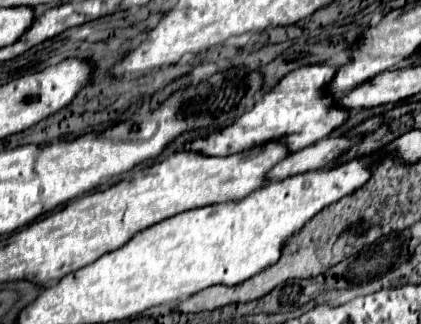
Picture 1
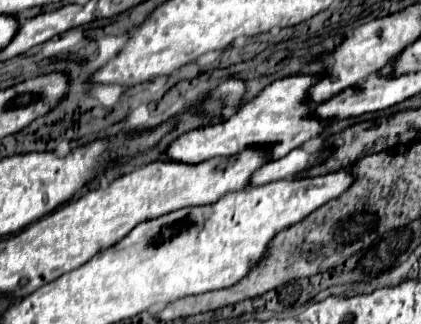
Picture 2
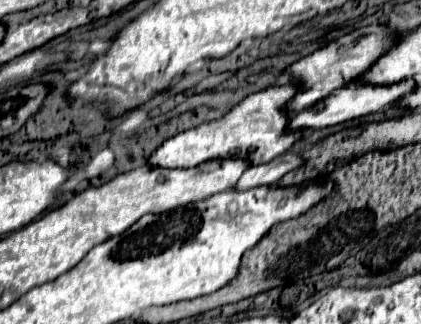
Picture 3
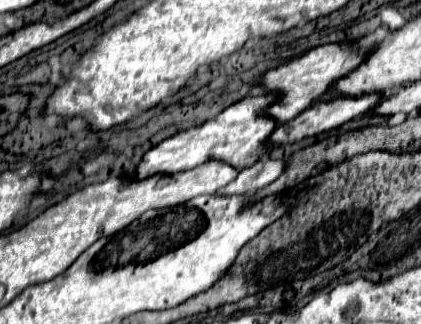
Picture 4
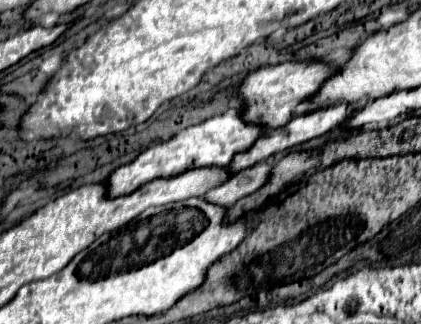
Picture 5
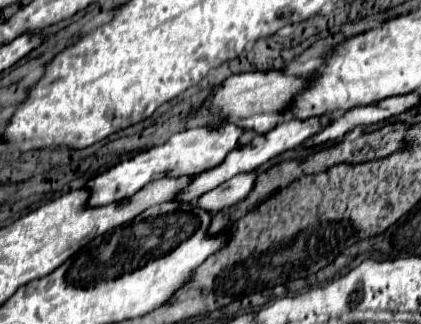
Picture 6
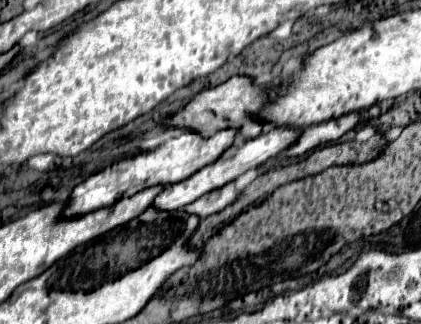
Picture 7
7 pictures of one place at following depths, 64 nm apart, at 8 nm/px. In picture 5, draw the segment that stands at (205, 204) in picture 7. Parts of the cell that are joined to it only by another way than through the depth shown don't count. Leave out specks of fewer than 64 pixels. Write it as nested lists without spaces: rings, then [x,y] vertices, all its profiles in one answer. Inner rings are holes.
[[[260,162],[252,168],[238,172],[236,176],[230,176],[224,184],[220,184],[220,188],[212,188],[212,192],[206,192],[204,198],[212,204],[232,206],[236,200],[256,192],[268,180],[268,176],[270,176],[270,164]]]

